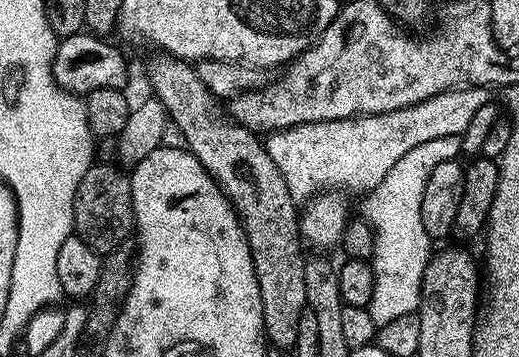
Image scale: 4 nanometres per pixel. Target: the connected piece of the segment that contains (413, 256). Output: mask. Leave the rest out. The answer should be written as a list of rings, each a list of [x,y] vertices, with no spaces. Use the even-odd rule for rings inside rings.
[[[455,135],[443,136],[442,139],[428,140],[417,148],[411,148],[409,152],[385,176],[382,182],[368,191],[369,199],[365,202],[364,217],[373,225],[377,236],[375,240],[375,252],[371,259],[371,265],[375,272],[375,292],[368,304],[368,312],[371,320],[378,327],[391,324],[399,316],[407,316],[414,313],[421,304],[421,285],[425,269],[431,257],[431,239],[424,231],[423,221],[420,215],[422,207],[423,190],[430,179],[431,172],[443,161],[456,159],[462,153],[462,139]]]

